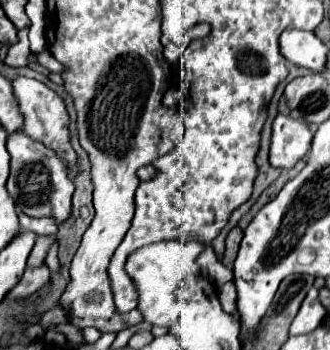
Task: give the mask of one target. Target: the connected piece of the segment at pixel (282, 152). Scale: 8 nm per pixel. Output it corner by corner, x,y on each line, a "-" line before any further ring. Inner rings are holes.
277,115
273,121
273,137
271,137
271,153
269,161
277,169
291,169
311,147
313,131
305,121
291,119
289,115

